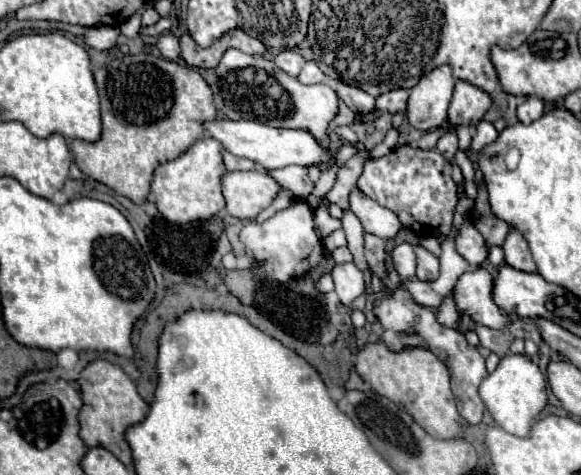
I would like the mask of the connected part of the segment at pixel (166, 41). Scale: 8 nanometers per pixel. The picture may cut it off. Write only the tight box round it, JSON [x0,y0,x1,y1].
[155,33,179,61]

